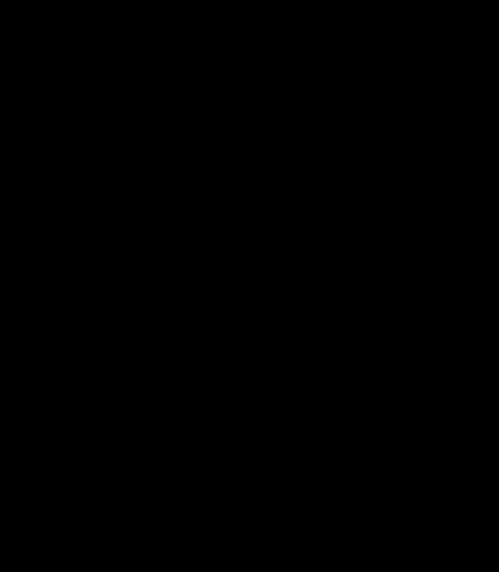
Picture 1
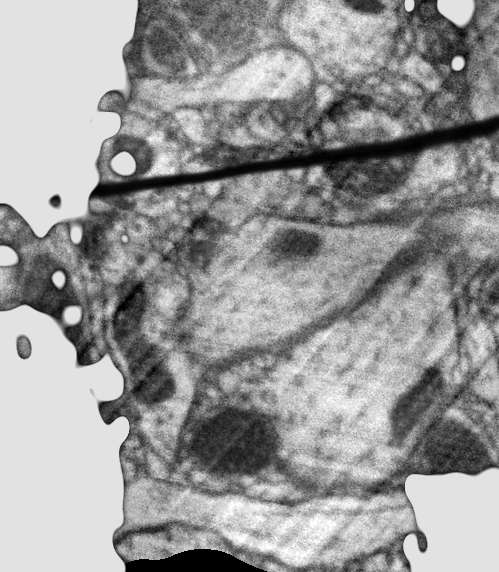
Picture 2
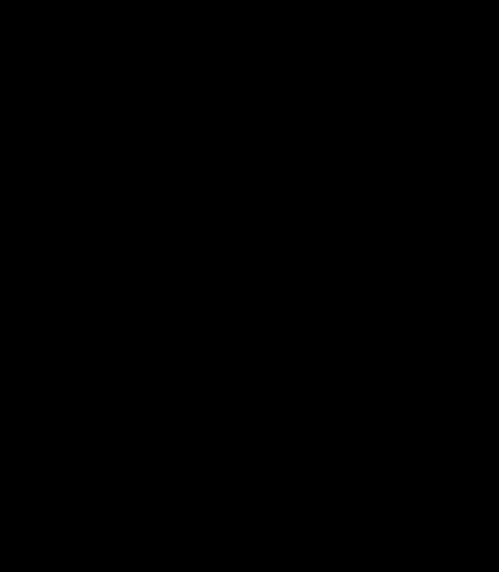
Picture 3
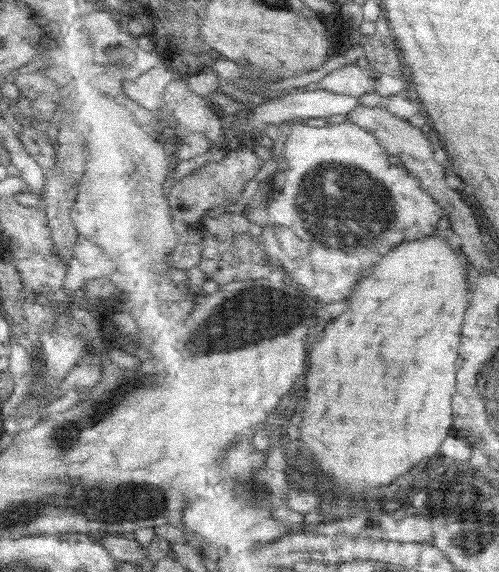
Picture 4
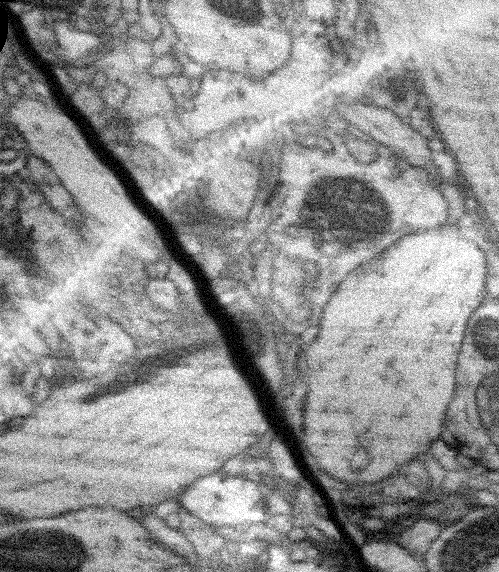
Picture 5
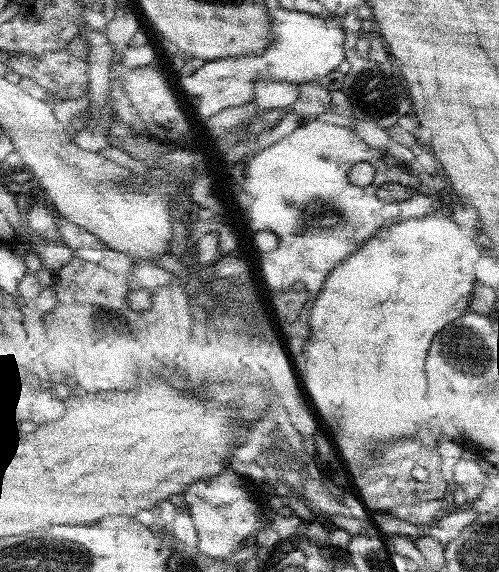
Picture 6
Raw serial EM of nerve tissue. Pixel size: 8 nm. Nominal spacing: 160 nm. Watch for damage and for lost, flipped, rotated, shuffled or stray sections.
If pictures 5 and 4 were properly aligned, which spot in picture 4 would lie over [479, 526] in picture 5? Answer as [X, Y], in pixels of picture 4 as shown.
[484, 514]

